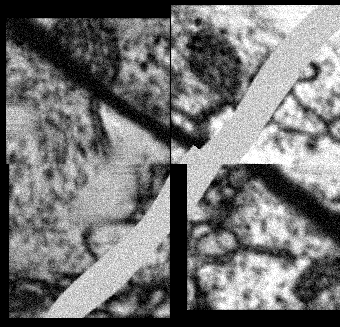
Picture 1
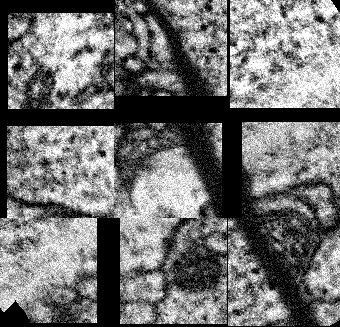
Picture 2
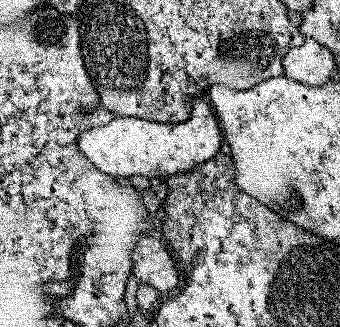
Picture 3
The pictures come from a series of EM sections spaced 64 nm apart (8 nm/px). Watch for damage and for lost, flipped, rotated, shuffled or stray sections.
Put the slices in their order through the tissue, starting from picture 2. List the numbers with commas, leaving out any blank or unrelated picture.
2, 1, 3

